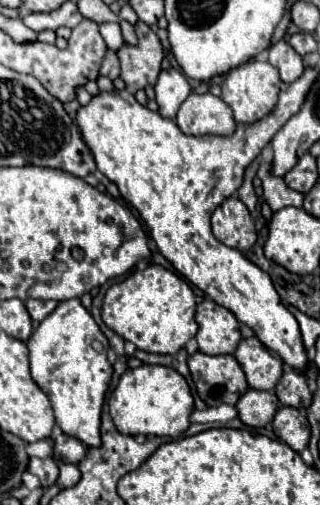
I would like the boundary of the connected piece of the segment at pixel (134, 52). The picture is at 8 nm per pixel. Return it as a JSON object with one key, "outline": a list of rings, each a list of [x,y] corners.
{"outline":[[[139,21],[135,25],[135,33],[139,43],[135,47],[123,45],[117,51],[121,61],[121,79],[125,81],[129,93],[145,89],[147,85],[155,85],[163,59],[159,37],[149,29],[149,25]]]}

